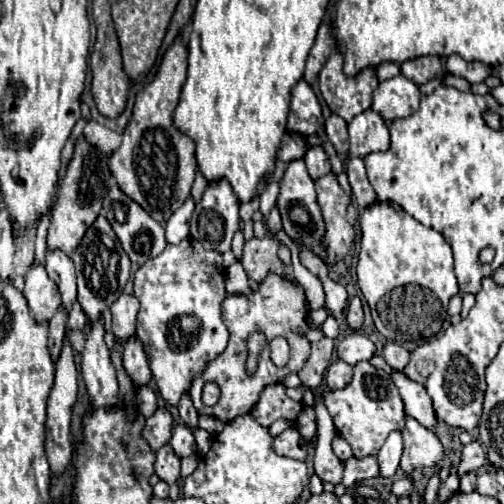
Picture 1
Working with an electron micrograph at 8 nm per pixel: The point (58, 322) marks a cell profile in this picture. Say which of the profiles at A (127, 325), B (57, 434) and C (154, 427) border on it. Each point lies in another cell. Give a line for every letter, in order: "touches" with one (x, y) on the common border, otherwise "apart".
A: apart
B: touches (61, 344)
C: apart

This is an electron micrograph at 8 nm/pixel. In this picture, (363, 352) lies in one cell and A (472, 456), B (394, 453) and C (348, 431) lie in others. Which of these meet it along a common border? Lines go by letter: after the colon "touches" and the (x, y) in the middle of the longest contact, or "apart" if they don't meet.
A: apart
B: apart
C: touches (360, 361)

